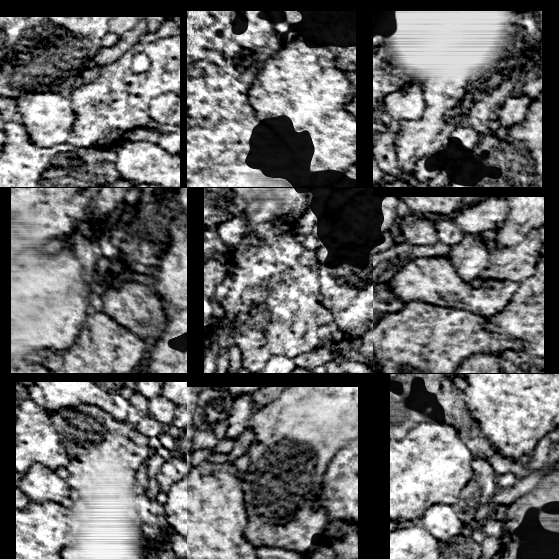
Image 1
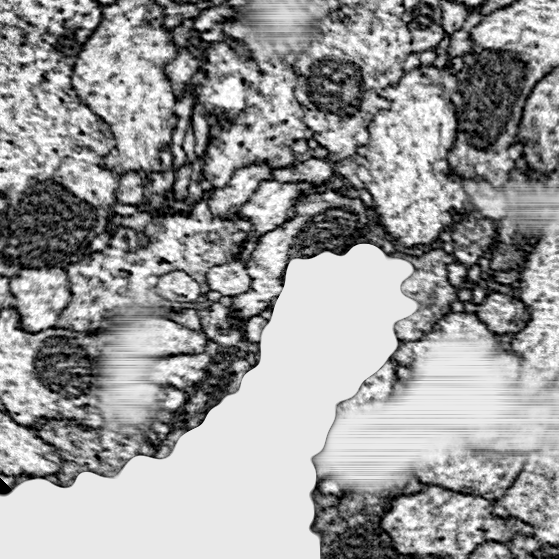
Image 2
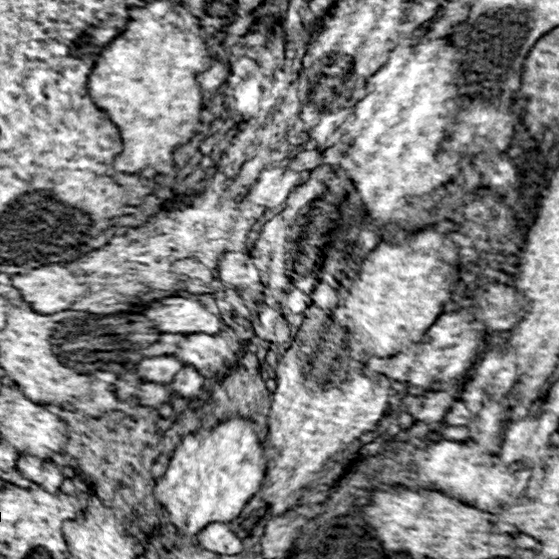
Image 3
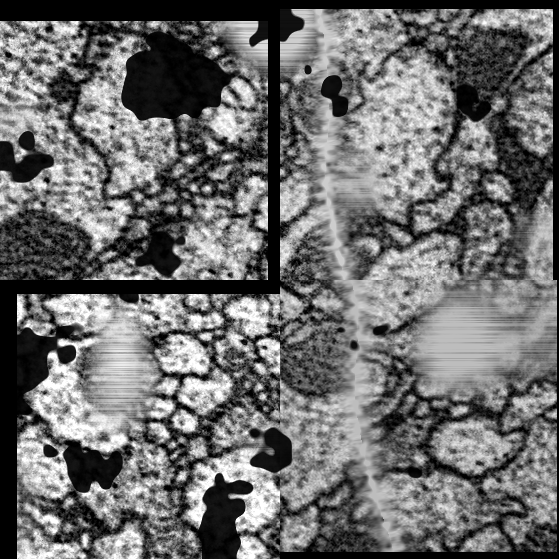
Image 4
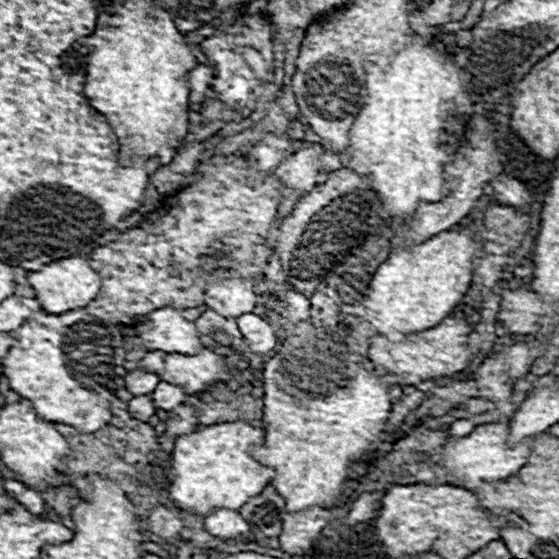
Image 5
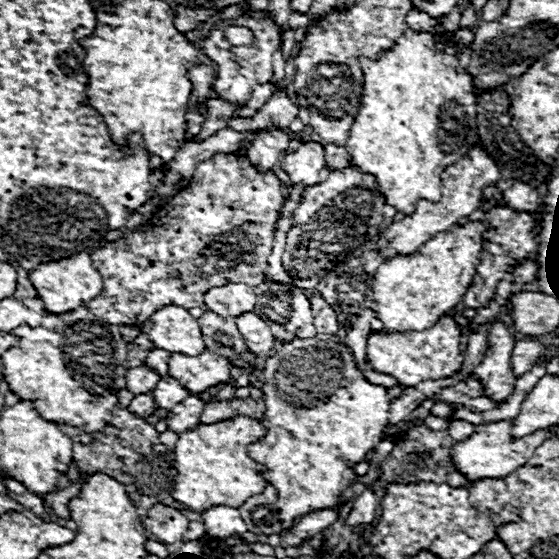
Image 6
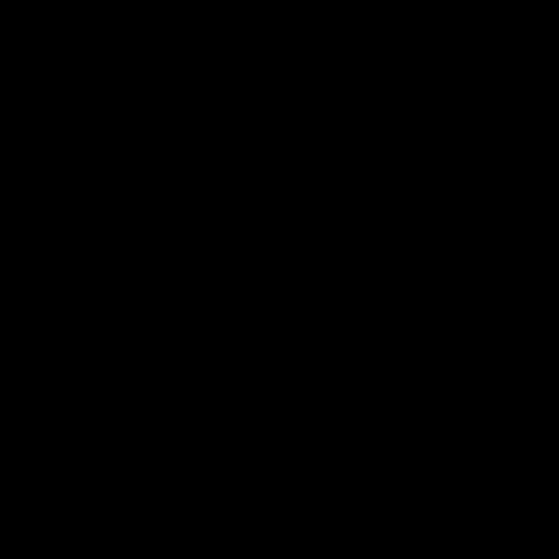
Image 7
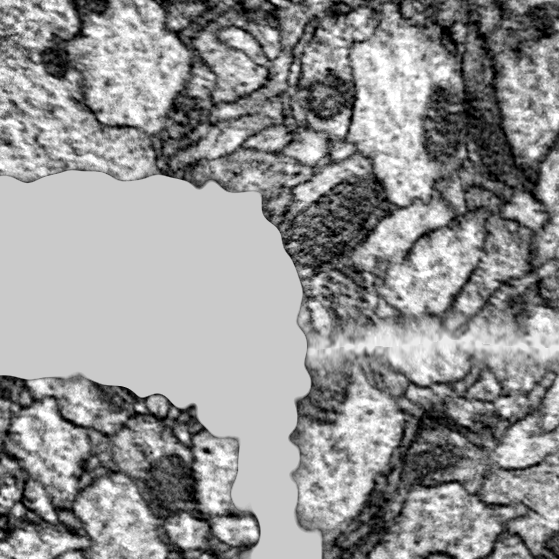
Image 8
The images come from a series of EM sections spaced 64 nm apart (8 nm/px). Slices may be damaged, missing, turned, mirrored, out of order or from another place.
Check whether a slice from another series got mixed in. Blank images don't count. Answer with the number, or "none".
none

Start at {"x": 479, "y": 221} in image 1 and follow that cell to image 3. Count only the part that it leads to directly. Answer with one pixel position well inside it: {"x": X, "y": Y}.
{"x": 497, "y": 372}

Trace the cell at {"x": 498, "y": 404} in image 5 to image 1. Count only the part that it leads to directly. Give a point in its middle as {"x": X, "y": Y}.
{"x": 468, "y": 258}

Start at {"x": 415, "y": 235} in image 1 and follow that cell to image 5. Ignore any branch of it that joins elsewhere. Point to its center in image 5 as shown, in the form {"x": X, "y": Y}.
{"x": 451, "y": 396}

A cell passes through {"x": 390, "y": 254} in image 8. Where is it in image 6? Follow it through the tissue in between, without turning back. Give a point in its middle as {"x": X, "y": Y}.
{"x": 463, "y": 183}

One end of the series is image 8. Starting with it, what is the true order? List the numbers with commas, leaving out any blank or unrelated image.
8, 6, 5, 4, 3, 2, 1

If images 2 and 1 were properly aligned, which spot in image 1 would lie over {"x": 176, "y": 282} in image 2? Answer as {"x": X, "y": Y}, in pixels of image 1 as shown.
{"x": 167, "y": 103}

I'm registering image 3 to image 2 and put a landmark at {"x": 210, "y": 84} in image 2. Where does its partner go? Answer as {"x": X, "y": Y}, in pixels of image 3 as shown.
{"x": 233, "y": 93}

